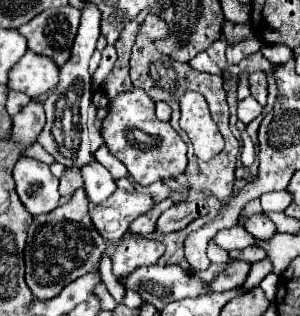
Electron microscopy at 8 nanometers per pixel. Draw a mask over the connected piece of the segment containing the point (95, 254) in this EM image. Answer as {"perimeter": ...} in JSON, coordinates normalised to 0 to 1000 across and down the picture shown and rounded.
{"perimeter":[[[263,595],[223,646],[183,658],[163,677],[110,690],[110,709],[90,728],[97,747],[83,778],[83,873],[123,949],[183,943],[223,899],[330,842],[353,763],[343,747],[330,747],[330,734],[317,734],[290,646],[297,633],[283,595]]]}

